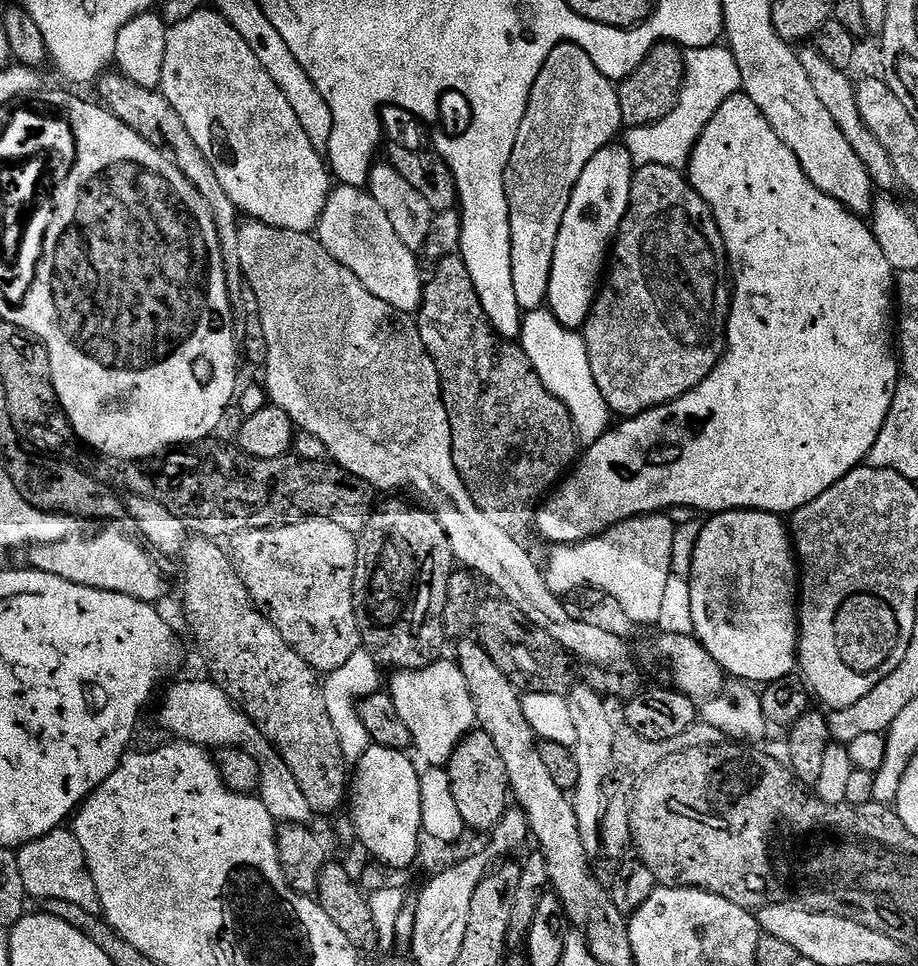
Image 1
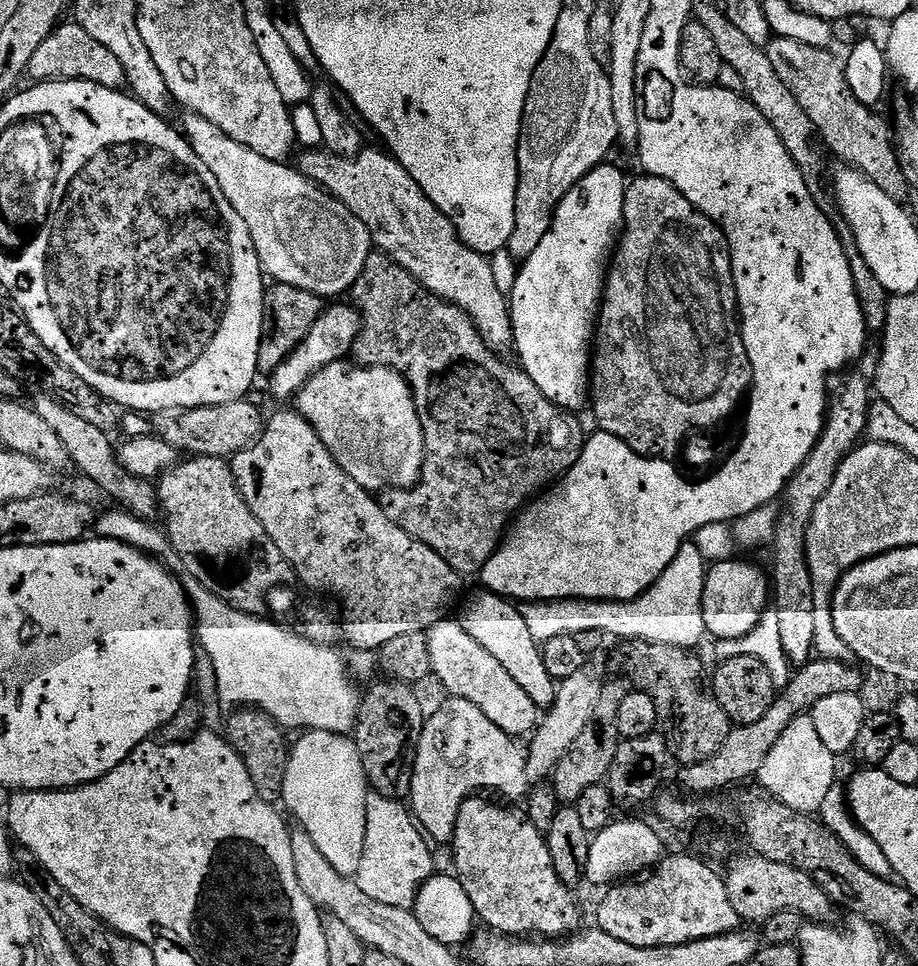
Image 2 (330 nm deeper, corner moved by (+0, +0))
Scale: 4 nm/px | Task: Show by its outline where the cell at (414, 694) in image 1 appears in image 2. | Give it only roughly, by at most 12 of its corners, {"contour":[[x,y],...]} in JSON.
{"contour":[[474,702],[425,719],[410,811],[451,841],[484,790],[528,796],[526,756]]}

